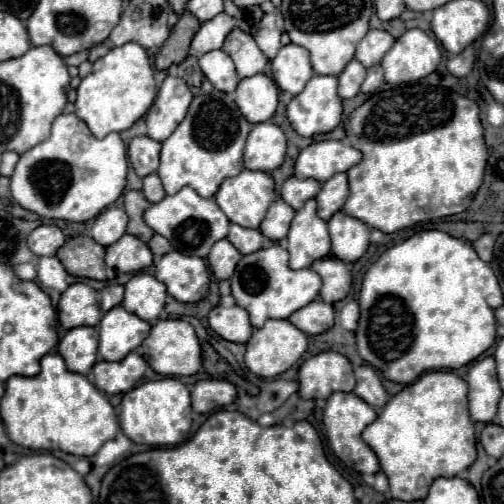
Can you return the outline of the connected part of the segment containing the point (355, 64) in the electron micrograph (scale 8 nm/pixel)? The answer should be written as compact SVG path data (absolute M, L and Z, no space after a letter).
M351 60L345 66L345 72L341 72L341 76L339 76L339 96L353 98L365 80L365 72L367 70L359 60Z

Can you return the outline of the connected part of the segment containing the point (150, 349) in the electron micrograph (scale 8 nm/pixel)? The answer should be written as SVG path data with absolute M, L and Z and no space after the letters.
M159 320L141 344L139 352L145 356L149 366L163 376L191 376L201 368L201 346L187 320Z

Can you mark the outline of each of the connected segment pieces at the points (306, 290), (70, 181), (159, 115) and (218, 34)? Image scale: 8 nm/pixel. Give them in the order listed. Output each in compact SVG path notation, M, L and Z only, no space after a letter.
M271 244L263 250L247 254L239 260L231 278L231 292L241 308L251 316L251 324L261 328L269 318L289 318L295 310L307 306L319 296L321 278L311 268L291 270L287 266L287 250L279 244Z
M59 114L51 136L21 154L11 176L11 194L17 204L41 218L87 222L123 194L127 166L127 150L117 132L99 140L75 114Z
M167 76L159 88L159 94L145 114L147 136L163 142L173 134L177 124L185 118L185 112L193 100L193 94L183 78Z
M225 12L201 24L199 32L191 40L191 50L197 54L205 54L223 46L225 36L237 26L237 20Z

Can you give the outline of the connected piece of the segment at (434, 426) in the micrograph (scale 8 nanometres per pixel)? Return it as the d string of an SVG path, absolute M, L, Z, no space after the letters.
M448 369L425 372L419 380L405 386L399 394L395 394L377 416L373 424L369 424L363 432L363 440L373 448L381 462L381 470L389 478L391 494L397 500L423 500L429 494L429 488L435 478L441 476L457 476L467 470L475 458L475 428L469 416L467 404L467 382Z

